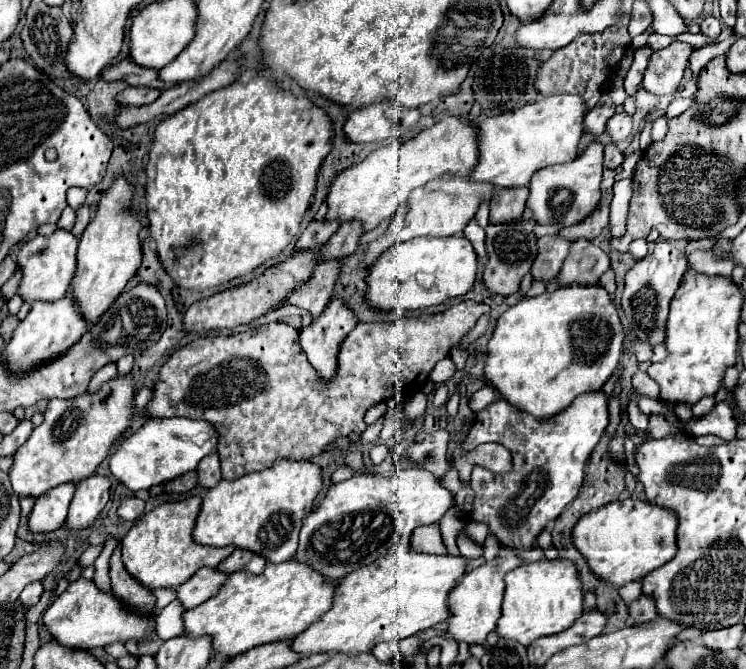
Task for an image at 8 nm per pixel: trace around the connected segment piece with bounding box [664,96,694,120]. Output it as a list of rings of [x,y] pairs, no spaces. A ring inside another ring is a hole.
[[[690,96],[690,98],[676,98],[676,100],[672,100],[670,102],[670,106],[666,108],[666,112],[664,112],[664,118],[674,118],[674,116],[680,116],[686,108],[690,108],[694,104],[694,96]]]

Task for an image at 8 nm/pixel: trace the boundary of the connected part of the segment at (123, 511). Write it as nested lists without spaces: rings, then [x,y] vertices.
[[[128,498],[118,508],[118,516],[122,520],[130,520],[130,522],[136,522],[142,516],[142,512],[144,512],[144,502],[138,498]]]

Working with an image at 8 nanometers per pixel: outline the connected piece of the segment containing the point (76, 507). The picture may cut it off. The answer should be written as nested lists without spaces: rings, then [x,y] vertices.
[[[90,476],[76,484],[74,498],[70,502],[66,528],[84,530],[88,528],[110,498],[110,480],[104,476]]]

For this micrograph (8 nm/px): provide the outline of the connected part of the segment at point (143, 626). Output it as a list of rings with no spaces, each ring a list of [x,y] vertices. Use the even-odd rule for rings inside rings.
[[[78,578],[72,582],[44,612],[44,626],[58,644],[72,650],[90,650],[98,646],[106,646],[112,642],[126,640],[144,640],[148,636],[150,626],[154,626],[154,618],[136,616],[122,608],[122,604],[114,598],[114,594],[102,594],[92,580]]]

